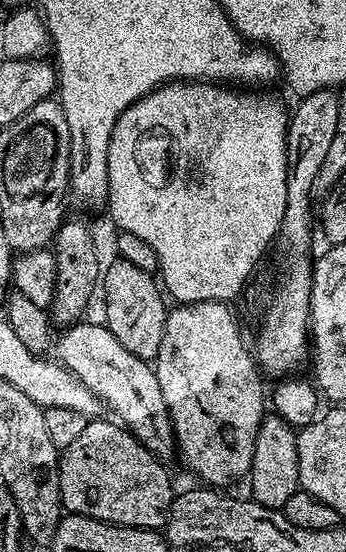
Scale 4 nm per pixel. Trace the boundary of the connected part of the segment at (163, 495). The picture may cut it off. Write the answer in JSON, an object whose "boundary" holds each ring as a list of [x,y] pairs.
{"boundary":[[[100,420],[88,421],[85,432],[81,432],[81,436],[77,436],[77,440],[73,440],[73,444],[69,444],[67,450],[62,451],[59,460],[59,480],[60,480],[60,500],[64,511],[80,514],[86,518],[96,518],[102,522],[112,522],[114,526],[138,526],[140,530],[159,530],[167,525],[167,514],[171,511],[171,503],[173,501],[173,489],[171,490],[171,478],[167,475],[167,470],[162,461],[150,454],[142,446],[131,431],[124,428],[118,421],[110,420],[111,422],[99,422]]]}

